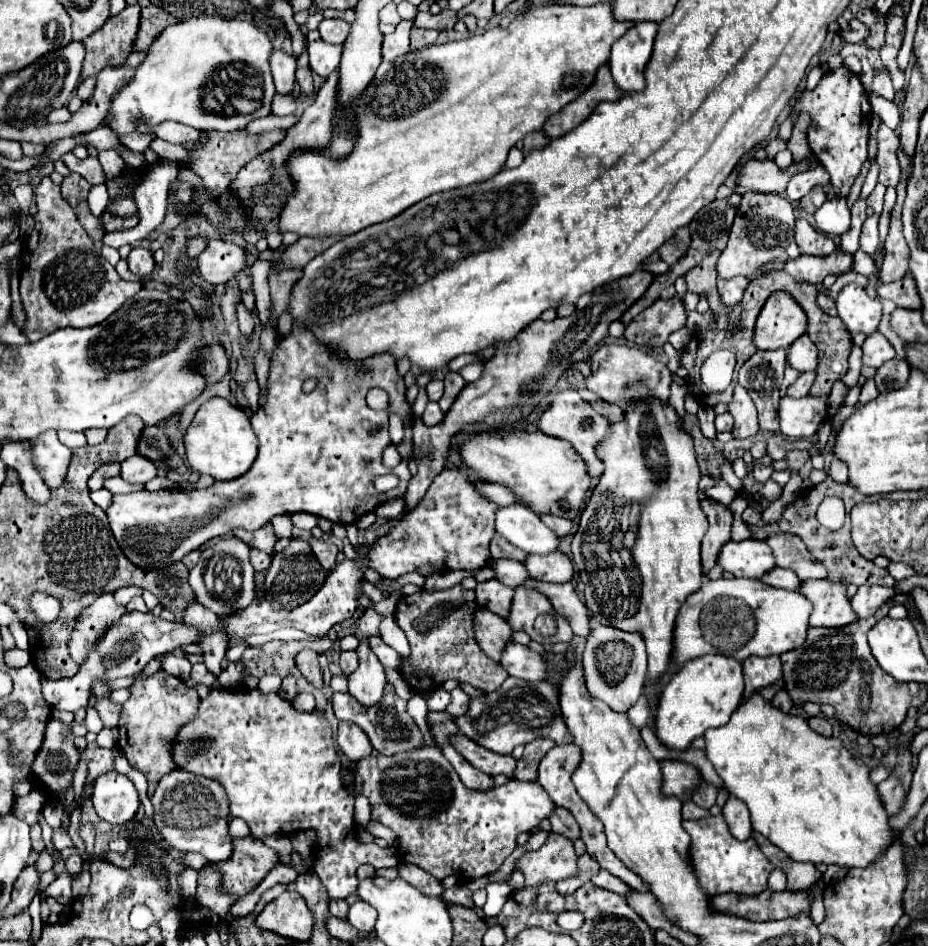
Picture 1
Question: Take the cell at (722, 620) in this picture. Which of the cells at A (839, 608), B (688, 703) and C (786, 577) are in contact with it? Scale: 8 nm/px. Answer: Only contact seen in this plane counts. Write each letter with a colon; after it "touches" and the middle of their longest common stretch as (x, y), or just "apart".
A: touches (809, 603)
B: touches (700, 656)
C: touches (778, 587)

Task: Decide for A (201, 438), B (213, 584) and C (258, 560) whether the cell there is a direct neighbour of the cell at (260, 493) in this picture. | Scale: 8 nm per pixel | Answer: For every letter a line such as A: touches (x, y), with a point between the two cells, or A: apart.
A: touches (254, 459)
B: touches (222, 537)
C: apart

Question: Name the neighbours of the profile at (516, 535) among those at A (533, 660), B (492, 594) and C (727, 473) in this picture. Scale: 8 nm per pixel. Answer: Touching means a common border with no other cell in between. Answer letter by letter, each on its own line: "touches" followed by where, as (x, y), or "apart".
A: apart
B: apart
C: apart

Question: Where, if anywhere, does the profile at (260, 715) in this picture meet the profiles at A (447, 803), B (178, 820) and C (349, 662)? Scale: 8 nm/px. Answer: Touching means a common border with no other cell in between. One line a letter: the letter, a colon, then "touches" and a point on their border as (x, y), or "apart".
A: touches (397, 852)
B: touches (214, 780)
C: apart

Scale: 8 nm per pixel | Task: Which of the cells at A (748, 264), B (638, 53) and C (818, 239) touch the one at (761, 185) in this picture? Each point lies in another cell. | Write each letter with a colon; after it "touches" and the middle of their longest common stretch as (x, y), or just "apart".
A: touches (764, 192)
B: apart
C: apart

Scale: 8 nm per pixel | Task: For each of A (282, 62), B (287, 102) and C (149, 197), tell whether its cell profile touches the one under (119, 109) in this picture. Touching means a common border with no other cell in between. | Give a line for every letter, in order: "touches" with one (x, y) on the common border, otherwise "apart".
A: touches (272, 73)
B: touches (271, 103)
C: apart

